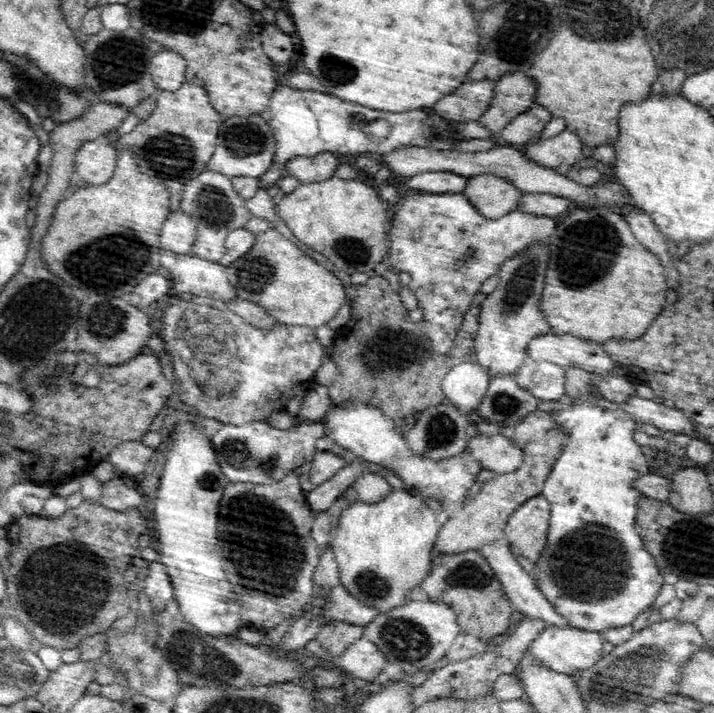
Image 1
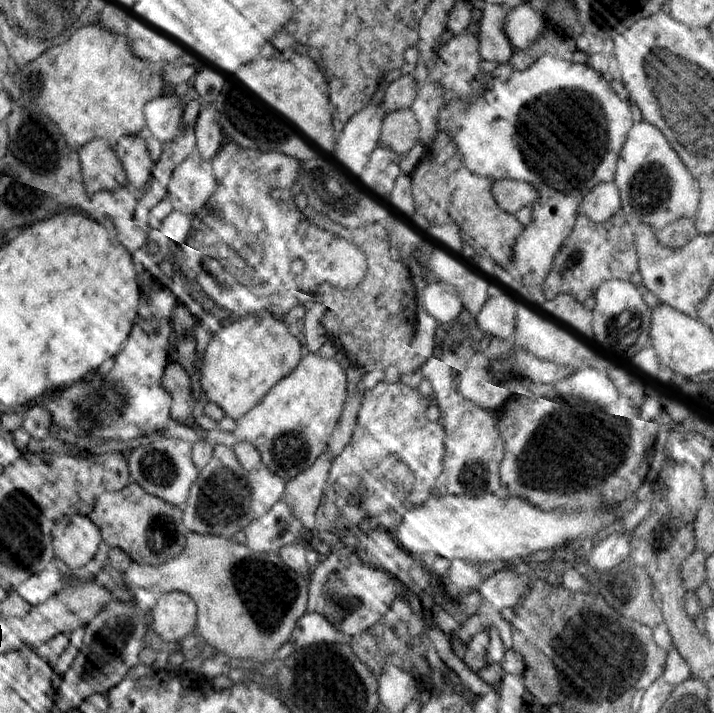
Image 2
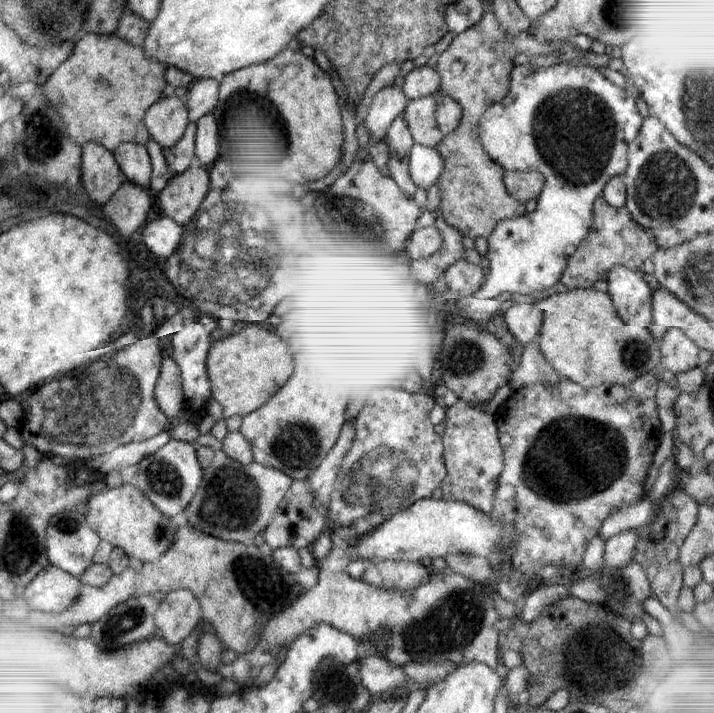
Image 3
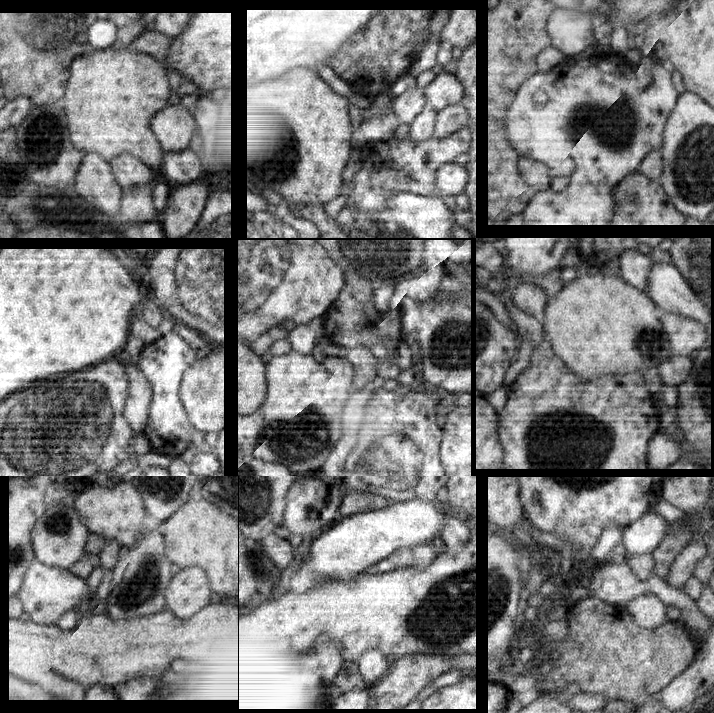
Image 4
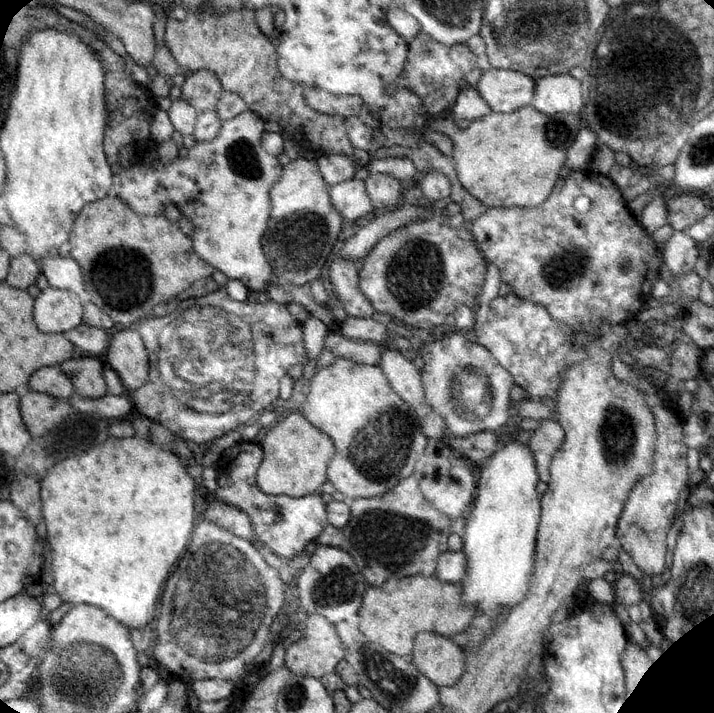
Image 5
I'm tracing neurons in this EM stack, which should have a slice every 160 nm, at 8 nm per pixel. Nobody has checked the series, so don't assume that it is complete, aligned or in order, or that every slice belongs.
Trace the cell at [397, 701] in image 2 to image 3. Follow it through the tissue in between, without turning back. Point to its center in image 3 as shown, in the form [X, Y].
[382, 679]

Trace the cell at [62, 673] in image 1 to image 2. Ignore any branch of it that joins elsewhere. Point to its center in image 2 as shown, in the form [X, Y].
[666, 539]

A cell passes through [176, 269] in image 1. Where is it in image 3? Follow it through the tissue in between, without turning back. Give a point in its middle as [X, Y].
[323, 481]

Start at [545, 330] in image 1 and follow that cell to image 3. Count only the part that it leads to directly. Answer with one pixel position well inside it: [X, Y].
[368, 215]

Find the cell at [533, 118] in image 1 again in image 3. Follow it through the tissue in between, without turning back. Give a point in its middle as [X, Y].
[135, 161]

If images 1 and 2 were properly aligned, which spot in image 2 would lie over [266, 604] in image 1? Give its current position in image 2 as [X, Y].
[622, 445]

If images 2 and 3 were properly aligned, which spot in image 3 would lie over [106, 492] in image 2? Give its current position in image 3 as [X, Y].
[103, 492]

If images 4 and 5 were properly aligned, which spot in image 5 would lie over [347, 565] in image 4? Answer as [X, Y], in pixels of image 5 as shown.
[513, 514]

